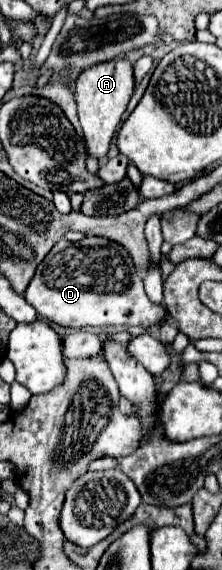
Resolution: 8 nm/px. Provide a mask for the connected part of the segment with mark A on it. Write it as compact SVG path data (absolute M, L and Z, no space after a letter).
M112 59L104 63L90 65L76 79L76 105L80 125L84 129L84 141L88 147L88 155L96 159L104 159L112 141L112 135L118 129L122 113L134 93L134 69L128 59Z

